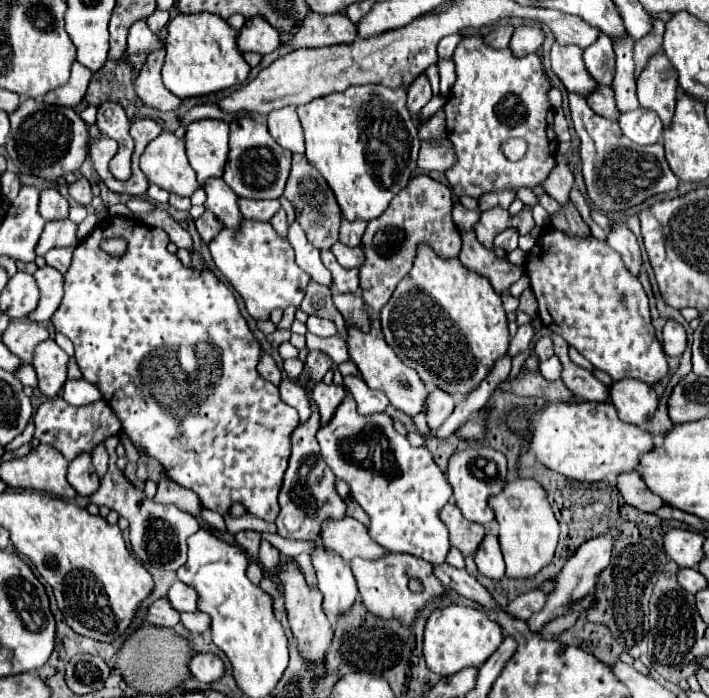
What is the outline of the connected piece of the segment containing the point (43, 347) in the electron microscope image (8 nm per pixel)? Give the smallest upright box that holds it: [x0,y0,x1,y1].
[34,339,68,397]

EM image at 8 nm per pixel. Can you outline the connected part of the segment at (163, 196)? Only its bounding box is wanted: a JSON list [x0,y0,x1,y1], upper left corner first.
[146,185,170,205]

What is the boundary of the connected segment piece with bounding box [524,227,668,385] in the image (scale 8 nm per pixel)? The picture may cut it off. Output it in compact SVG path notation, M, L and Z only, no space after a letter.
M548 227L542 235L544 237L528 253L524 265L526 273L530 273L530 287L534 289L534 295L538 299L544 325L552 333L560 335L580 355L584 355L596 369L608 373L614 381L632 377L646 381L648 385L660 383L668 375L668 361L660 341L656 339L648 311L648 297L638 277L628 273L620 255L614 253L604 241L598 241L594 237L590 239L568 237L554 227Z

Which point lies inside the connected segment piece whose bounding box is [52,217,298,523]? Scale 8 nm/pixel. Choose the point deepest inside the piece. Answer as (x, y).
(218, 429)

